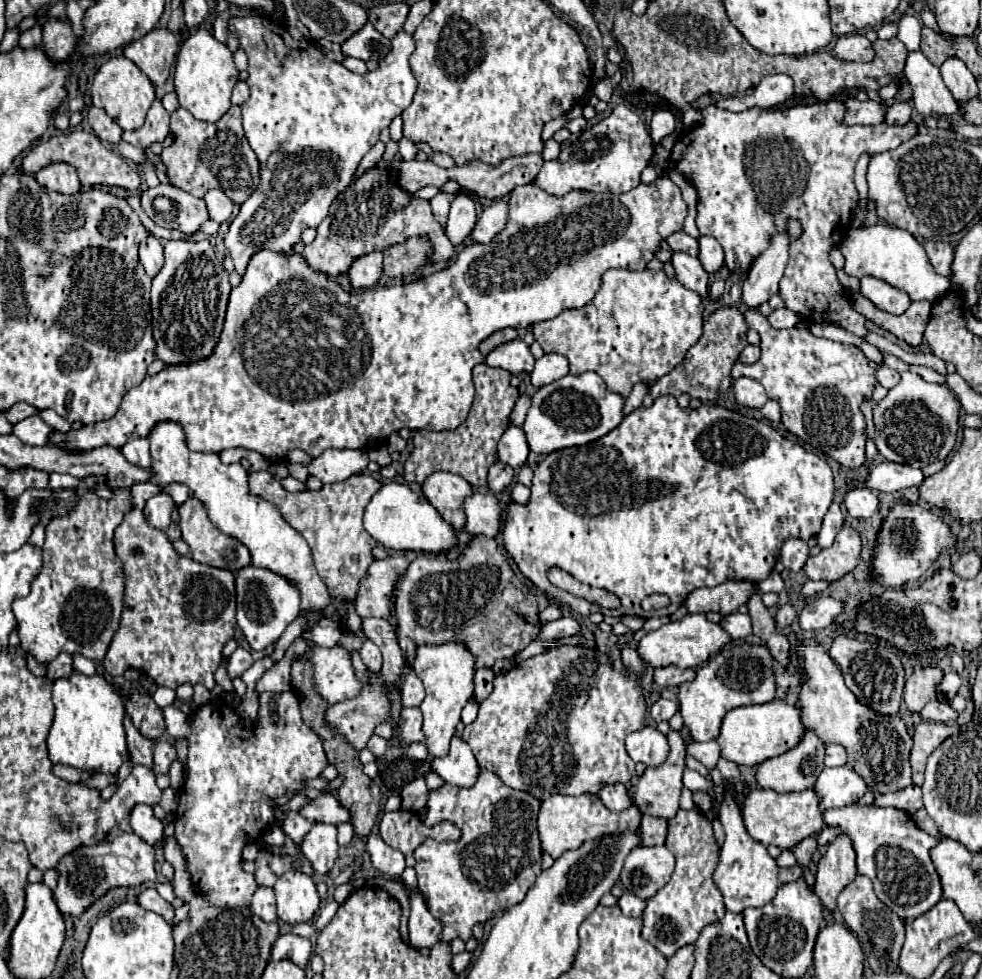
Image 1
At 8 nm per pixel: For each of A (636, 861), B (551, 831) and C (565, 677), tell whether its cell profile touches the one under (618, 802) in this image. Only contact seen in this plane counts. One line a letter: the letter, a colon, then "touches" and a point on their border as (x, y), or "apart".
A: apart
B: touches (612, 809)
C: touches (609, 784)

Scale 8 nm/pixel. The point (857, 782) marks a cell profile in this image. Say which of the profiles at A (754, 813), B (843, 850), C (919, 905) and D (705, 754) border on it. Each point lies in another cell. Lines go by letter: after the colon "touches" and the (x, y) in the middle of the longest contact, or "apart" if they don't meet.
A: touches (818, 797)
B: apart
C: touches (837, 807)
D: apart

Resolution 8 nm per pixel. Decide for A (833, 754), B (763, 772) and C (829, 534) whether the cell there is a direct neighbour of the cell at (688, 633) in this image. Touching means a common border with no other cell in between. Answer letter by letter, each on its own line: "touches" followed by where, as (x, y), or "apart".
A: apart
B: apart
C: apart

